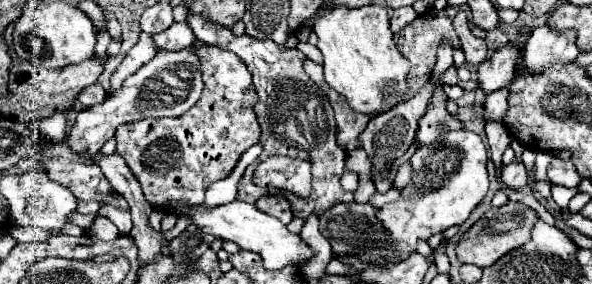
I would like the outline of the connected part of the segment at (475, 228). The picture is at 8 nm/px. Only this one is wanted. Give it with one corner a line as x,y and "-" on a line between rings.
508,201
498,209
488,209
476,225
472,225
460,239
456,247
456,255
460,263
472,263
478,267
494,265
500,257
510,253
512,249
528,243
532,239
532,229
538,221
538,213
518,201

